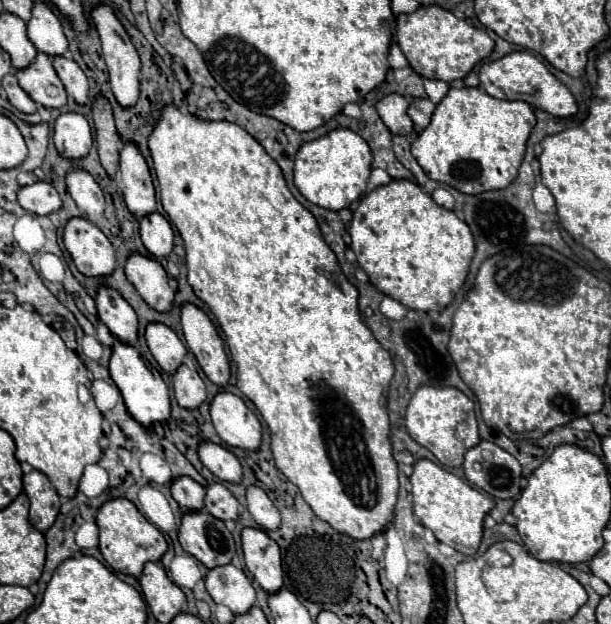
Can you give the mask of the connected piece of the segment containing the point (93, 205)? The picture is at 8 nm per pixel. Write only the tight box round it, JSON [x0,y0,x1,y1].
[65,167,105,217]

